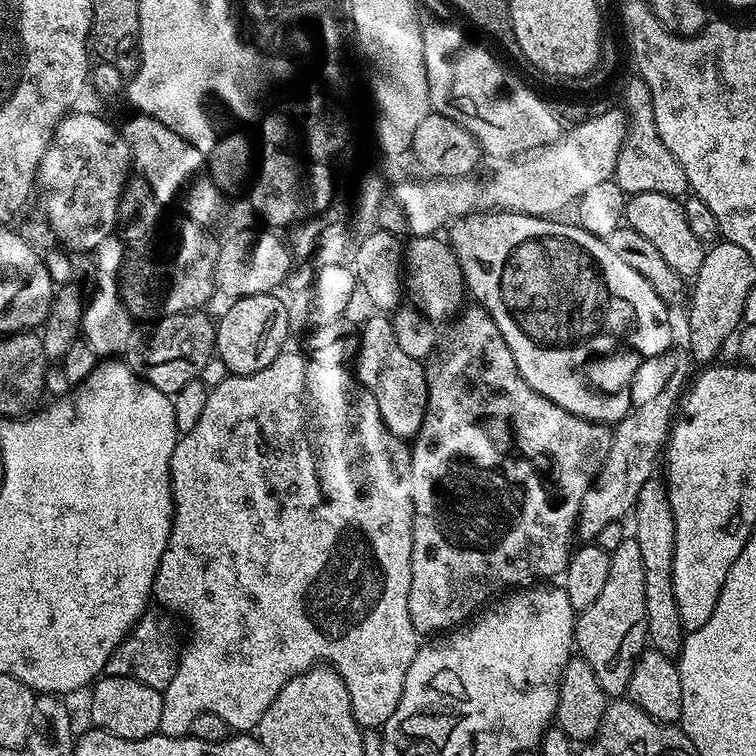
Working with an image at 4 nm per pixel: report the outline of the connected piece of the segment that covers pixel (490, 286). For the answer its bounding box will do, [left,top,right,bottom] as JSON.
[450,211,673,426]

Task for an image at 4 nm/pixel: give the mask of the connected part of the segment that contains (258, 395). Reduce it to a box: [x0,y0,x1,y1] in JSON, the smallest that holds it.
[152,350,418,736]

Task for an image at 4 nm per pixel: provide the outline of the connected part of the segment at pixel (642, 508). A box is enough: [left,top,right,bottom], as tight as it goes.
[634,478,685,658]

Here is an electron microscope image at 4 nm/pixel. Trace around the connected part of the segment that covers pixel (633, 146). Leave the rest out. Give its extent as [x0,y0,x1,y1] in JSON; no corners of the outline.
[615,78,689,198]

